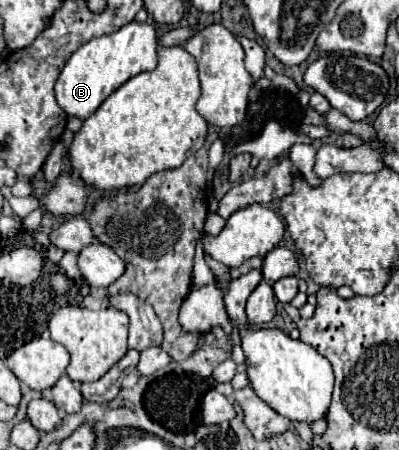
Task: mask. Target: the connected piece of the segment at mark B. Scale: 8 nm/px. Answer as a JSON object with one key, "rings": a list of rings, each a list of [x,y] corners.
{"rings":[[[132,20],[112,34],[92,38],[70,56],[70,60],[66,62],[64,70],[58,76],[54,92],[60,108],[68,116],[86,120],[124,82],[128,82],[132,76],[140,72],[154,70],[158,66],[156,48],[158,48],[158,36],[150,22]]]}

